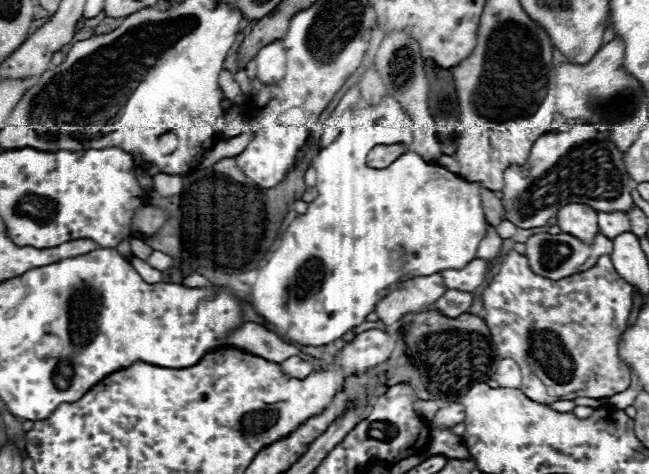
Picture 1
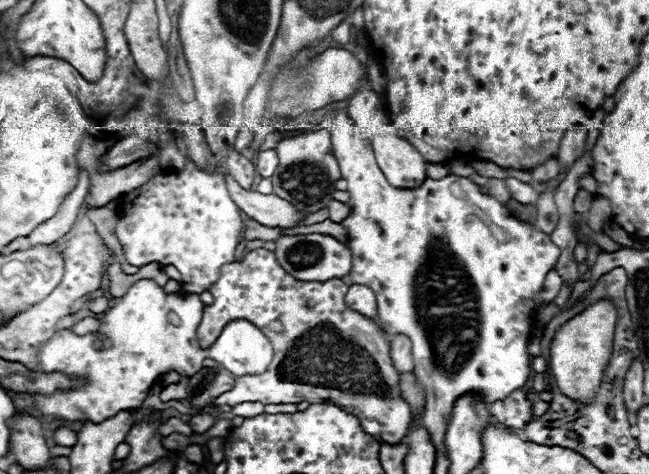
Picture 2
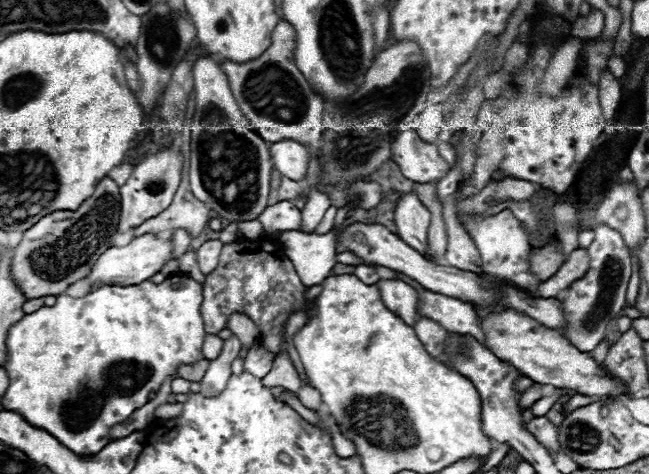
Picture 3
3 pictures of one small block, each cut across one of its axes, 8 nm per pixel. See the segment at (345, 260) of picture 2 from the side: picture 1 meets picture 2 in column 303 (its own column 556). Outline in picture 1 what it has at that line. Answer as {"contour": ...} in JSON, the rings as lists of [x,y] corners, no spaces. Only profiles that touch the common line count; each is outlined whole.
{"contour":[[[602,232],[596,234],[592,246],[588,246],[582,240],[578,240],[576,236],[568,236],[568,234],[556,234],[556,236],[536,234],[536,236],[530,236],[528,242],[526,242],[526,258],[530,262],[530,268],[536,274],[550,278],[550,280],[560,280],[560,278],[566,278],[570,274],[588,270],[596,264],[596,260],[602,254],[612,254],[612,240],[606,238]]]}

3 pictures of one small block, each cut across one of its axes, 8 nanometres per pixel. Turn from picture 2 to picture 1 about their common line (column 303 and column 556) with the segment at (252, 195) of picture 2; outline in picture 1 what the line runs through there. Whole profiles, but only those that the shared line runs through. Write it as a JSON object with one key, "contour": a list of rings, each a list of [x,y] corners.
{"contour":[[[566,204],[558,210],[558,226],[564,234],[572,234],[584,242],[590,242],[592,236],[598,232],[598,212],[594,208],[588,208],[586,204]]]}

